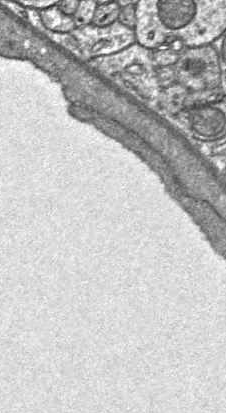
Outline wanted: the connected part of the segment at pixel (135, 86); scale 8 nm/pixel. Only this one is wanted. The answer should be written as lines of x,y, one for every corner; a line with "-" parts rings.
135,42
119,52
95,57
86,63
111,85
131,97
137,103
156,112
164,119
166,119
166,114
176,119
175,115
160,106
163,88
159,84
158,67
154,61
153,52
154,50

